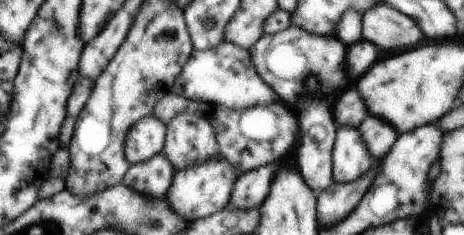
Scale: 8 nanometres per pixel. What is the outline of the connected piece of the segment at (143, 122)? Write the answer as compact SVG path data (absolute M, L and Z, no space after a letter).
M153 115L136 121L126 135L124 143L126 160L130 165L137 165L161 153L166 133L166 125Z

